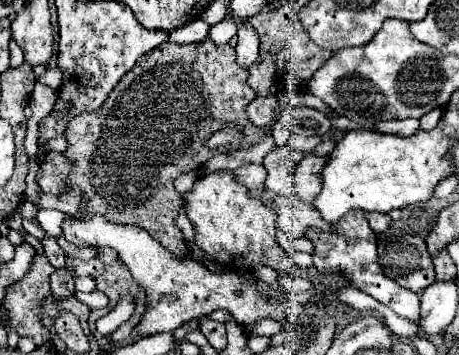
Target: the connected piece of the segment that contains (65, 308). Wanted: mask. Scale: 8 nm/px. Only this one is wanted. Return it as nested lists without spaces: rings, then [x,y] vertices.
[[[74,296],[72,298],[66,298],[62,304],[60,304],[60,310],[62,312],[70,312],[70,314],[74,314],[74,316],[78,316],[78,320],[80,320],[80,324],[82,324],[82,328],[84,328],[84,334],[88,336],[88,338],[92,338],[92,332],[88,330],[88,316],[90,316],[90,308],[86,306],[86,304],[82,304],[80,300],[76,300]]]

